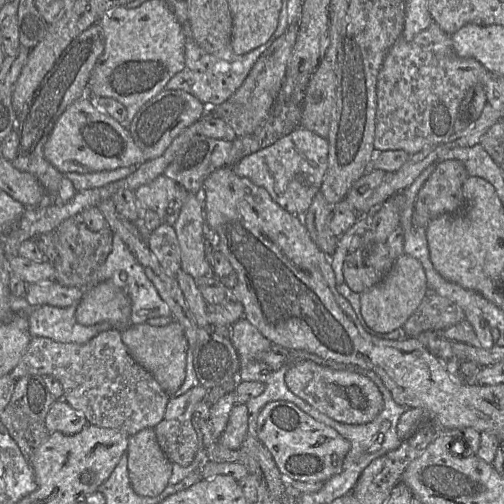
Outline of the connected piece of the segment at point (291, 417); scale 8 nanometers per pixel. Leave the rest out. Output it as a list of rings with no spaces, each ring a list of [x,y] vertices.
[[[288,401],[267,403],[257,418],[257,438],[268,449],[283,477],[302,482],[326,482],[339,473],[350,442]]]

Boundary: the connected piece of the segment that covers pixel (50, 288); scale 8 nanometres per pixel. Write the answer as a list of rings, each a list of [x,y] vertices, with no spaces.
[[[44,280],[28,284],[25,298],[33,307],[49,305],[62,308],[78,304],[83,293],[84,289],[81,288],[66,287],[56,280]]]

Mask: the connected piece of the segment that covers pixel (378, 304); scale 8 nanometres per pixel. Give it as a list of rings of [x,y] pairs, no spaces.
[[[407,254],[399,256],[382,281],[360,293],[361,312],[375,332],[387,333],[403,327],[427,293],[427,277],[421,262]]]

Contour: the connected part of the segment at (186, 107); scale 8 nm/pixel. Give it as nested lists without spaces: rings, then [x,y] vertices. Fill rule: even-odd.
[[[163,89],[136,113],[128,126],[132,138],[141,149],[145,161],[161,156],[173,139],[185,128],[199,120],[206,112],[206,105],[183,90]]]

